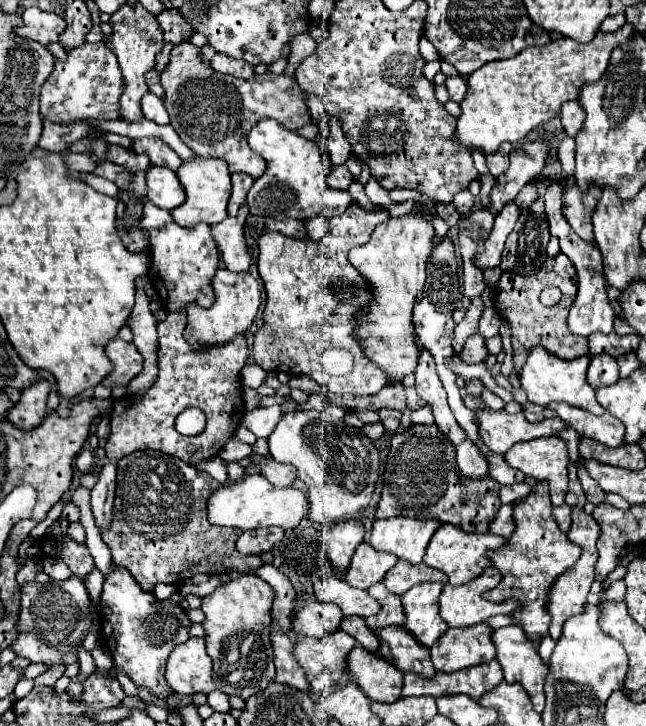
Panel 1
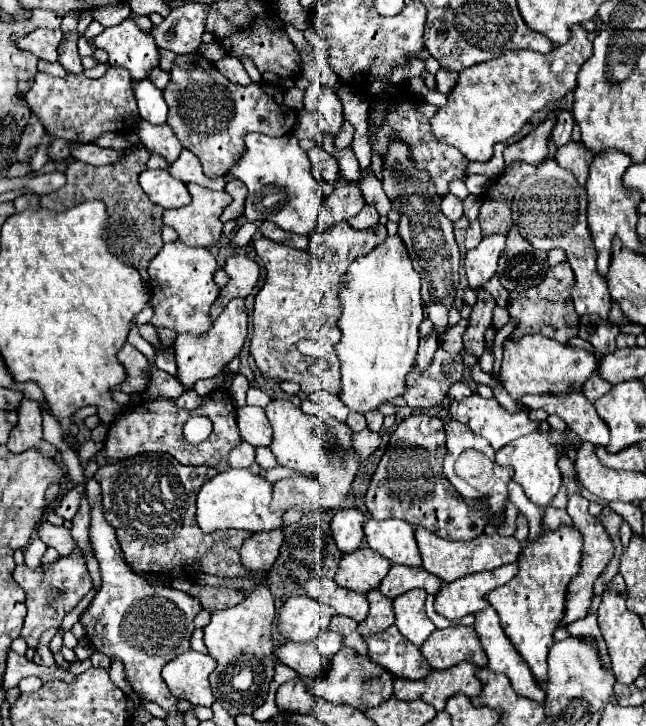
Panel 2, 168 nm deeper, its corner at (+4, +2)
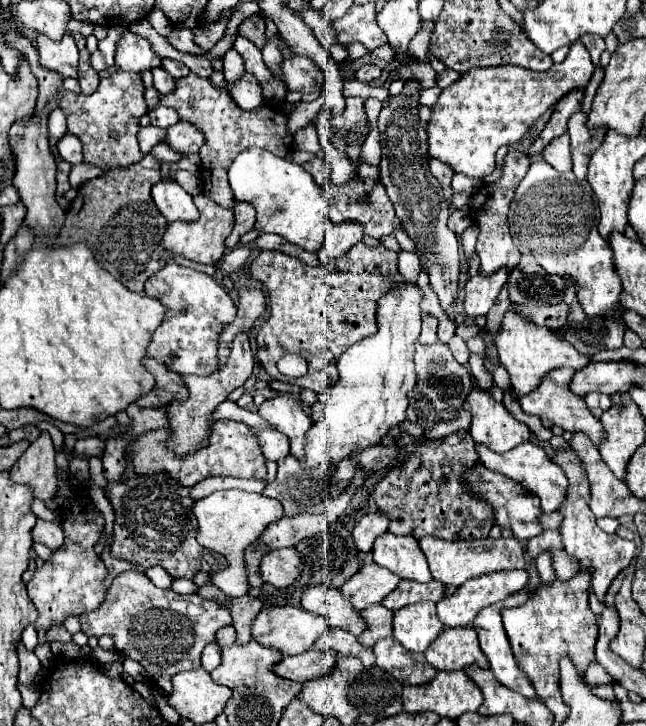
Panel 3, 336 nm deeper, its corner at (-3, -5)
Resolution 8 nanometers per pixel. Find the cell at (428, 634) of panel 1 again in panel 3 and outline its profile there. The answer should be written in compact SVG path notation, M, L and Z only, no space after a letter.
M433 602L409 604L397 610L393 618L393 638L411 652L425 652L443 630L445 626L437 620Z

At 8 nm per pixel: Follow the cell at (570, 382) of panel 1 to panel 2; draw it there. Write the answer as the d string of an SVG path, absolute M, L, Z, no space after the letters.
M524 335L520 341L504 341L504 361L498 377L512 399L542 393L572 393L572 389L580 389L582 393L584 381L588 381L588 377L598 369L598 363L600 357L596 357L592 351L568 347L544 335Z

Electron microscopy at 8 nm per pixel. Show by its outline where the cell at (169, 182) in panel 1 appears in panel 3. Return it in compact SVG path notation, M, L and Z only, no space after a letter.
M161 180L151 188L153 202L159 212L167 218L167 222L195 222L199 218L199 210L193 204L191 194L187 194L177 182Z

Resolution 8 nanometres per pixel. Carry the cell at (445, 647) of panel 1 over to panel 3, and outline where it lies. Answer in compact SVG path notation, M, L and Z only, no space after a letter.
M471 626L447 628L425 650L425 658L437 670L463 670L471 664L477 664L479 668L489 668L489 660L481 652L477 632Z

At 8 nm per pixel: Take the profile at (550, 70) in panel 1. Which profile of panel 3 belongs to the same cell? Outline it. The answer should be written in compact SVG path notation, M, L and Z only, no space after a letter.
M573 42L567 58L561 64L553 64L547 72L533 72L519 66L495 66L495 68L473 68L463 74L455 84L445 88L439 100L433 104L431 120L427 122L427 144L429 158L441 160L451 166L455 174L465 174L469 178L485 178L495 170L495 152L501 146L515 144L523 134L533 126L533 122L551 106L555 106L567 92L579 86L587 86L595 66L589 58L589 52L581 42Z

